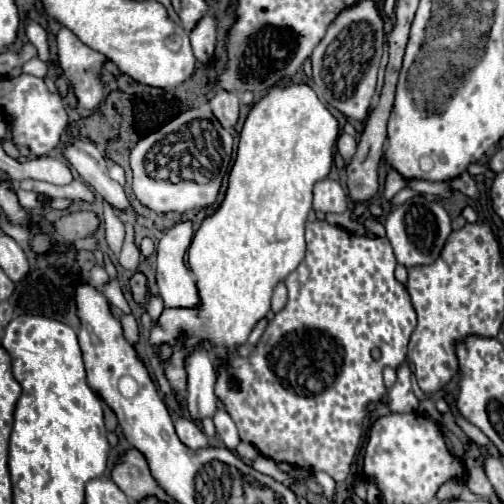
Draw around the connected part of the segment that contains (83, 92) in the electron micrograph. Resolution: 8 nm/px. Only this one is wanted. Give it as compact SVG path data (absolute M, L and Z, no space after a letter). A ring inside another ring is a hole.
M61 28L57 34L57 52L59 52L59 64L75 88L79 106L95 108L103 96L99 74L107 58L85 46L67 28Z

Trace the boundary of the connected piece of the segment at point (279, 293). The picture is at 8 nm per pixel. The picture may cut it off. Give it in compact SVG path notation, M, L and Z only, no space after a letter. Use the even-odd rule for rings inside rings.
M279 282L279 284L275 286L275 290L273 290L271 310L273 310L273 312L279 312L279 310L285 306L285 302L287 302L287 288L285 288L283 282Z

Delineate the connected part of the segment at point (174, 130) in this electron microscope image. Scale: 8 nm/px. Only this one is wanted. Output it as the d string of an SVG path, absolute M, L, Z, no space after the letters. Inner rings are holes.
M209 106L187 110L175 120L145 136L131 150L133 192L141 204L155 212L187 212L217 202L223 176L231 164L233 136L211 114Z

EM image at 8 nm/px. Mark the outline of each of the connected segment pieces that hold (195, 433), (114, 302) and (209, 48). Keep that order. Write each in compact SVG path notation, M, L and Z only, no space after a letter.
M179 418L175 422L175 430L177 430L179 440L185 446L189 446L193 450L207 448L207 436L205 436L205 432L201 430L201 426L195 420L191 420L191 418Z
M111 280L111 282L105 286L103 294L107 296L107 300L109 300L109 304L111 304L111 306L119 308L123 314L131 314L129 304L127 304L127 300L125 300L125 296L123 296L123 292L121 292L121 288L119 288L117 280Z
M205 16L199 20L199 24L191 30L191 46L193 46L193 54L197 58L199 64L209 64L213 54L215 54L215 22L211 16Z

